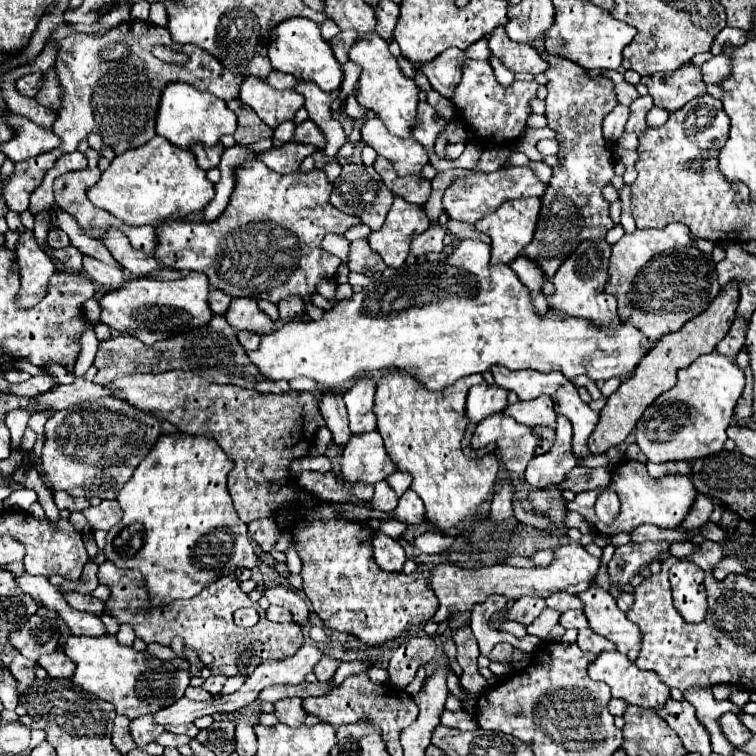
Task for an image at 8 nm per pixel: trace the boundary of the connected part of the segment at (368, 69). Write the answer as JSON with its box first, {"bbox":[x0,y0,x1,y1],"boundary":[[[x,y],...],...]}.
{"bbox":[350,33,420,139],"boundary":[[[372,33],[370,37],[360,39],[352,45],[350,61],[362,65],[362,75],[360,75],[360,81],[358,81],[360,87],[358,87],[358,93],[356,93],[358,103],[364,109],[374,111],[384,121],[384,125],[390,129],[392,135],[402,137],[402,139],[410,137],[410,131],[414,129],[416,119],[418,119],[416,107],[418,107],[420,89],[416,87],[416,83],[410,77],[404,77],[396,57],[388,51],[388,43],[380,35]]]}

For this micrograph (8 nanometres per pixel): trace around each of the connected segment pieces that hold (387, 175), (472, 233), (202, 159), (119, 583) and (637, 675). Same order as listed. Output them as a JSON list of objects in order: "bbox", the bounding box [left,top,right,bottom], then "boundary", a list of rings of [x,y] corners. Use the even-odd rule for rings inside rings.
[{"bbox":[374,157,430,205],"boundary":[[[378,157],[374,169],[378,171],[378,175],[382,177],[384,185],[394,193],[404,197],[408,203],[414,205],[424,205],[430,197],[430,181],[420,177],[420,175],[406,175],[406,177],[398,177],[392,169],[392,165],[384,159]]]},{"bbox":[448,219,490,243],"boundary":[[[450,219],[450,221],[448,221],[448,231],[450,231],[452,235],[456,235],[460,241],[462,241],[462,239],[476,239],[476,241],[482,241],[482,243],[490,243],[490,237],[484,235],[484,233],[480,233],[480,231],[478,231],[474,225],[470,225],[470,223],[458,223],[458,221]]]},{"bbox":[190,141,224,171],"boundary":[[[218,141],[218,145],[212,145],[212,147],[204,147],[204,145],[200,145],[200,143],[192,143],[190,149],[192,149],[192,153],[196,155],[198,165],[200,165],[204,171],[218,167],[220,157],[222,157],[222,153],[224,153],[224,145],[222,145],[220,141]]]},{"bbox":[98,561,302,675],"boundary":[[[104,561],[98,569],[98,581],[110,587],[110,597],[106,599],[106,613],[116,617],[120,623],[130,623],[136,631],[136,637],[144,639],[146,643],[160,643],[170,645],[172,637],[180,635],[186,641],[186,647],[194,649],[196,653],[210,653],[214,663],[210,667],[212,675],[252,675],[254,669],[268,661],[268,659],[288,659],[292,657],[302,645],[302,629],[296,623],[272,623],[266,619],[264,609],[258,603],[250,600],[248,595],[240,589],[240,581],[234,573],[220,577],[218,581],[210,583],[192,599],[172,601],[166,605],[150,607],[142,605],[142,597],[150,597],[144,585],[142,573],[138,569],[120,569],[112,565],[112,561]],[[238,607],[254,607],[260,621],[252,629],[238,627],[232,619]]]},{"bbox":[588,651,670,709],"boundary":[[[618,651],[598,655],[598,659],[594,663],[590,663],[588,675],[594,681],[604,681],[606,685],[610,685],[612,697],[624,699],[626,703],[638,705],[638,707],[644,707],[644,709],[660,709],[666,703],[666,699],[670,697],[670,689],[662,681],[658,681],[656,673],[640,671],[626,655],[622,655]]]}]

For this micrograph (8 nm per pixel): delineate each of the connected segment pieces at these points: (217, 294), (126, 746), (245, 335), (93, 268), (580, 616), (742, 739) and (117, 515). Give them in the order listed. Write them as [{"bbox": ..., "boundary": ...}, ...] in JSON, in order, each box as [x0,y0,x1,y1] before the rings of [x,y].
[{"bbox":[208,289,232,315],"boundary":[[[210,289],[210,295],[208,295],[208,305],[212,309],[214,315],[224,315],[228,305],[230,305],[232,297],[228,297],[226,293],[222,293],[220,289]]]},{"bbox":[112,715,136,755],"boundary":[[[118,715],[116,717],[116,723],[114,723],[114,731],[112,731],[112,741],[116,745],[116,749],[122,753],[122,755],[128,755],[136,743],[132,741],[132,735],[128,731],[128,725],[130,725],[130,719]]]},{"bbox":[238,331,260,351],"boundary":[[[238,331],[238,341],[242,341],[246,351],[256,351],[260,345],[260,335],[252,331]]]},{"bbox":[84,255,124,289],"boundary":[[[84,255],[84,273],[98,285],[106,289],[118,289],[124,283],[124,273],[122,267],[118,265],[106,265],[94,257]]]},{"bbox":[560,611,588,629],"boundary":[[[566,611],[560,617],[560,625],[574,627],[574,629],[584,629],[584,627],[588,627],[588,621],[586,621],[584,611]]]},{"bbox":[720,713,752,747],"boundary":[[[726,713],[720,717],[720,725],[722,731],[726,735],[726,739],[734,745],[734,747],[742,747],[752,739],[752,733],[738,721],[736,713]]]},{"bbox":[84,501,122,529],"boundary":[[[102,501],[98,507],[86,507],[84,517],[92,525],[92,529],[112,529],[122,519],[122,509],[118,501]]]}]

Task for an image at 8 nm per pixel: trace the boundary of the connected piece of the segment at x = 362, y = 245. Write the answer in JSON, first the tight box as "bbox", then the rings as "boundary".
{"bbox":[348,239,372,273],"boundary":[[[358,239],[350,243],[350,261],[348,269],[356,273],[364,273],[366,267],[370,267],[368,257],[372,257],[372,249],[368,245],[368,239]]]}

